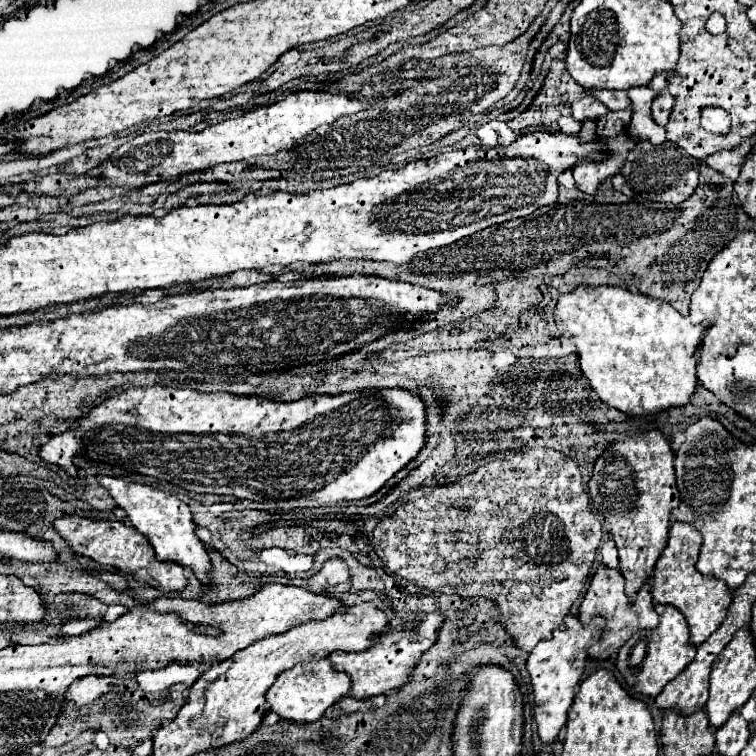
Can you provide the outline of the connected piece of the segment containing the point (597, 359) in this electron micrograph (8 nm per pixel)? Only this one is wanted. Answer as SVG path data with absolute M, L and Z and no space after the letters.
M578 286L574 292L560 296L554 318L558 328L566 332L576 344L582 374L590 380L598 398L612 408L630 416L648 416L672 408L682 408L694 396L698 386L696 350L702 340L702 328L694 326L668 302L614 286Z

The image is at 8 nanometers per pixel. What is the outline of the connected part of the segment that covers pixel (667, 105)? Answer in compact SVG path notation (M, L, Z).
M660 92L660 96L654 100L652 104L652 118L656 120L656 124L660 126L666 126L668 124L668 118L670 118L670 112L674 108L674 100L672 100L672 94L670 92Z

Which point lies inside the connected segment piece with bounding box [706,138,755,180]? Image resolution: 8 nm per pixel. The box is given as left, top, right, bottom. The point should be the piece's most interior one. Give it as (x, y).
(728, 162)

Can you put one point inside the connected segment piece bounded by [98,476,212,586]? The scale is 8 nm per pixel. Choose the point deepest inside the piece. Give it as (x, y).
(167, 523)

